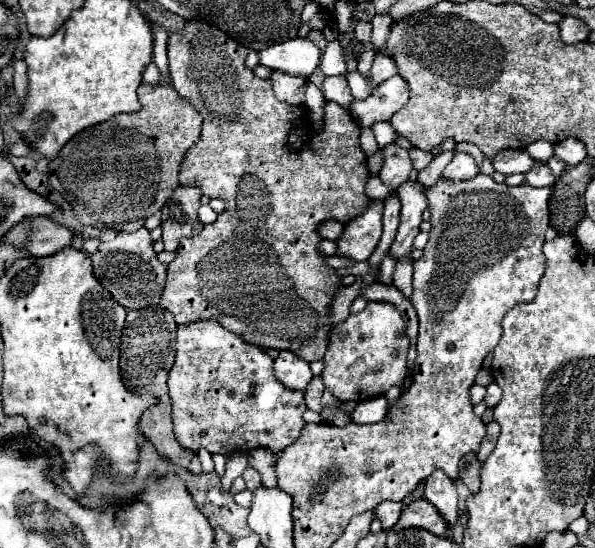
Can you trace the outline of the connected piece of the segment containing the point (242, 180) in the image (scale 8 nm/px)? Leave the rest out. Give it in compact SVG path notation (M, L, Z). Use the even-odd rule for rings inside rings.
M188 22L184 32L180 32L178 36L170 36L168 38L168 62L170 62L170 76L172 76L172 84L178 92L178 96L182 96L186 102L190 102L192 108L196 108L202 116L202 134L198 138L198 142L194 144L194 148L190 148L186 152L186 160L182 162L180 166L180 184L190 184L190 186L196 186L202 190L204 196L208 198L220 198L226 202L226 210L218 216L216 222L212 224L206 224L204 230L198 234L198 236L192 236L192 238L182 238L180 240L180 246L178 246L178 256L174 262L168 264L168 278L166 278L166 286L164 286L164 292L162 292L162 300L160 304L164 304L166 310L170 310L174 314L174 320L178 326L188 326L192 322L198 322L198 320L218 320L226 330L242 336L246 342L250 344L256 344L256 346L262 346L262 348L276 348L276 350L292 350L298 358L306 360L306 362L312 362L312 360L322 360L326 348L328 348L328 332L330 332L330 306L332 306L332 300L334 296L344 288L342 286L342 276L336 274L334 268L330 268L326 264L326 256L322 252L318 252L318 244L322 242L322 236L318 234L318 226L326 220L336 220L336 222L342 222L346 224L348 220L356 218L358 214L362 214L368 206L368 198L364 194L364 186L366 186L366 180L370 178L370 172L368 172L368 166L366 166L366 154L362 152L360 148L360 126L354 122L354 118L350 116L348 110L344 110L342 106L338 106L336 102L326 102L324 104L324 124L322 128L312 128L310 124L310 116L308 116L308 108L298 104L298 106L292 106L292 104L286 104L286 102L280 102L272 90L272 82L270 80L264 80L264 78L258 78L248 66L246 66L246 54L248 54L248 48L234 42L232 38L228 38L226 34L222 34L218 28L210 28L202 22ZM298 126L304 126L304 132L306 132L306 142L296 148L296 150L290 150L290 144L288 144L288 138L290 134L298 128ZM280 320L284 322L302 322L300 326L288 330L288 334L280 334Z

